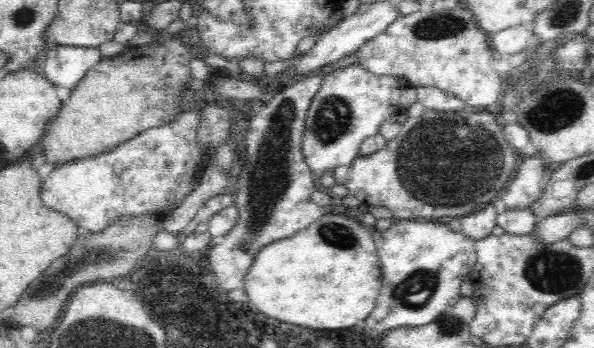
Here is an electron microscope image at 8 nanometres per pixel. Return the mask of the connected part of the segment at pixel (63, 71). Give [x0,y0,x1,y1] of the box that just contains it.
[41,45,101,92]

